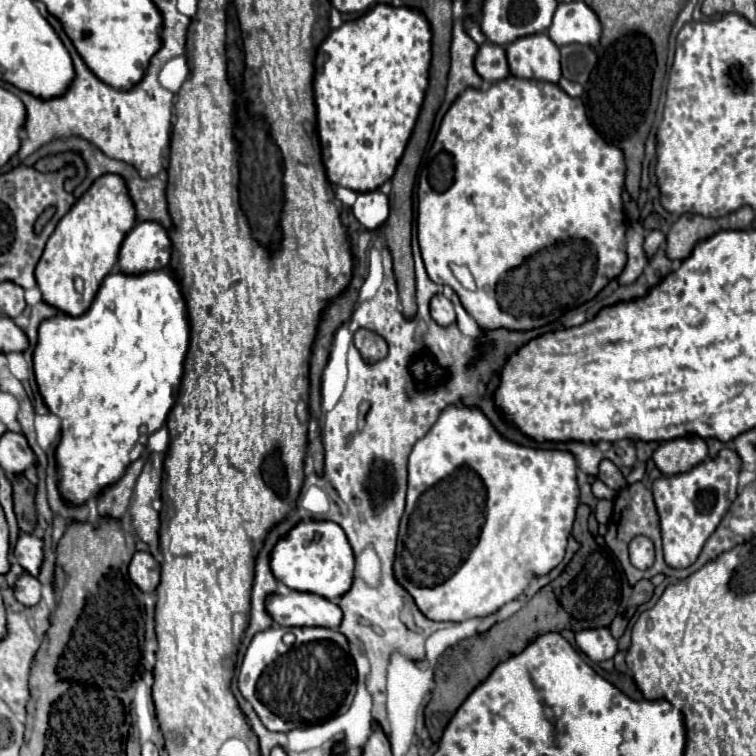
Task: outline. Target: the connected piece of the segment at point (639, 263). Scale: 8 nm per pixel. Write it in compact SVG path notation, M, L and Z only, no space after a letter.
M630 236L630 238L628 238L626 254L628 254L626 266L624 266L622 274L618 276L618 282L620 282L620 284L634 282L634 280L642 274L646 262L648 262L648 258L646 258L646 254L644 254L644 250L642 250L642 238L634 238L634 236Z

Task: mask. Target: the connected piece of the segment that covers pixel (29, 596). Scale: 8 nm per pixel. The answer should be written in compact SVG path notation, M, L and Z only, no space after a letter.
M26 570L18 576L16 586L14 586L14 596L18 602L22 602L24 606L34 606L40 600L40 582L28 574Z

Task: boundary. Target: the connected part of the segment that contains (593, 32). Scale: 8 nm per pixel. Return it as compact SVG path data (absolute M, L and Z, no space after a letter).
M584 2L558 4L552 26L548 28L548 36L556 46L584 44L596 48L600 32L598 16Z

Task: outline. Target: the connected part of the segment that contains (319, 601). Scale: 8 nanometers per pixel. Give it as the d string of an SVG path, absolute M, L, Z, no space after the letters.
M292 590L290 594L268 594L266 612L278 626L324 626L336 630L340 626L338 604L310 592Z

